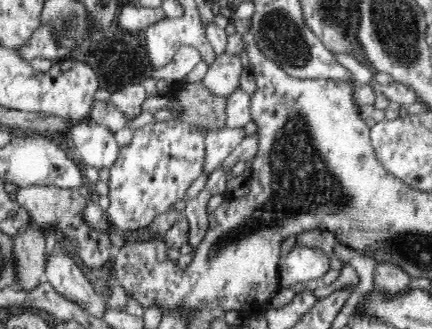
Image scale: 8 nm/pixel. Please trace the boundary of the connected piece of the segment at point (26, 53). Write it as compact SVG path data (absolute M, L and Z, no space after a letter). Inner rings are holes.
M42 24L32 33L30 43L24 48L16 49L16 52L27 62L30 62L35 57L58 62L61 59L60 55L58 55L58 45L60 42L62 40L56 38L54 28L50 28L50 24Z

